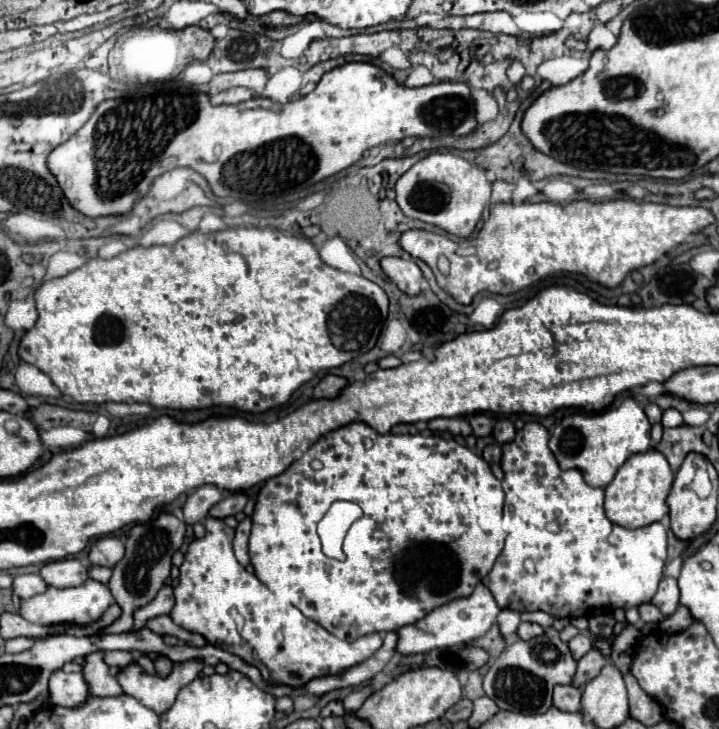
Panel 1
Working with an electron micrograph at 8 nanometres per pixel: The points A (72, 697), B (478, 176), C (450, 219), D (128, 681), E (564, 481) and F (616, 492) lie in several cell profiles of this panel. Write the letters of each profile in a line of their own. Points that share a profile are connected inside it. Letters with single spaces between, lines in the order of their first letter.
A
B C
D
E
F

